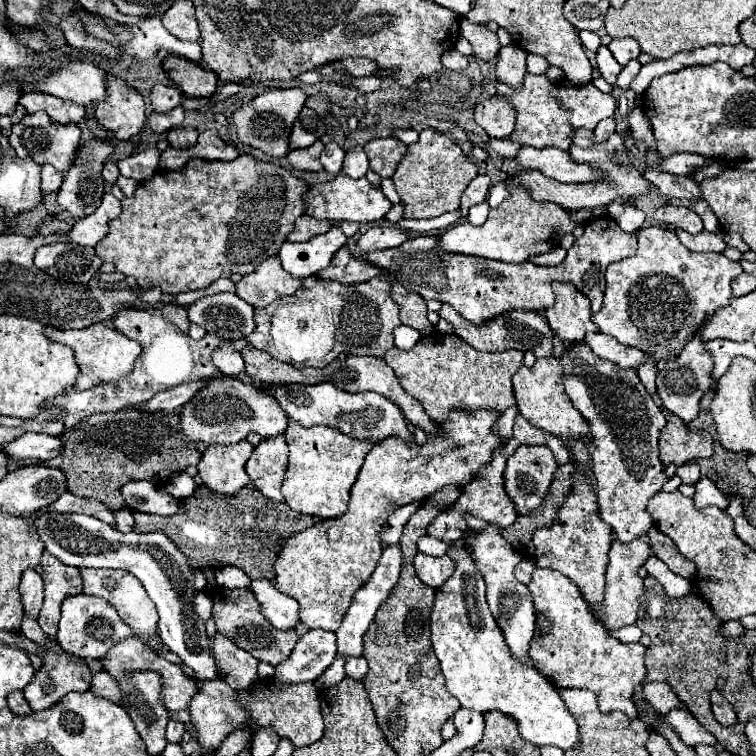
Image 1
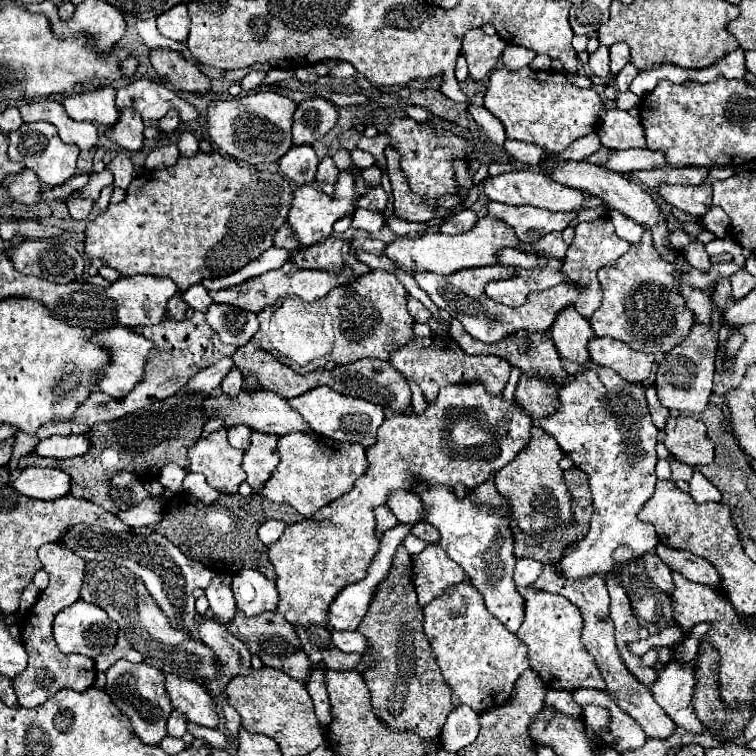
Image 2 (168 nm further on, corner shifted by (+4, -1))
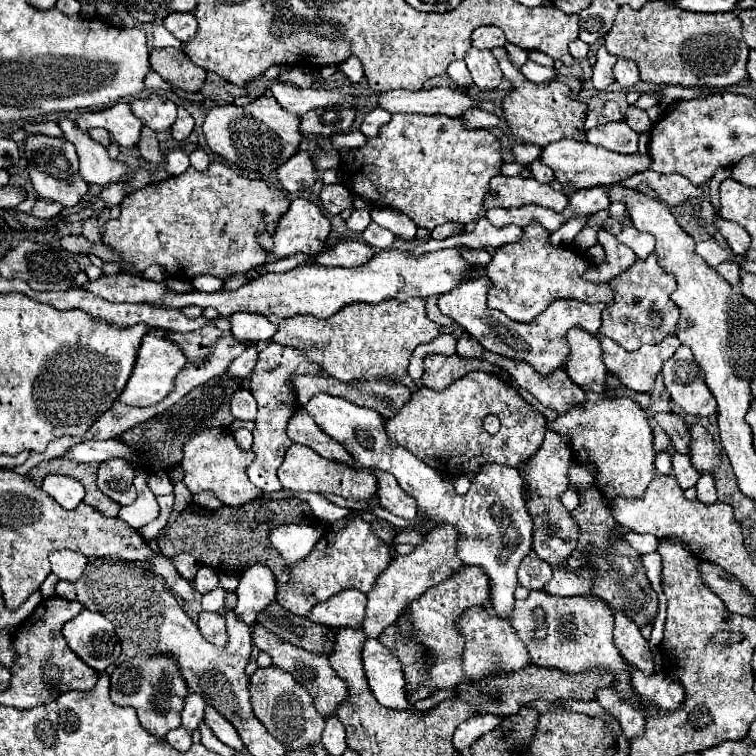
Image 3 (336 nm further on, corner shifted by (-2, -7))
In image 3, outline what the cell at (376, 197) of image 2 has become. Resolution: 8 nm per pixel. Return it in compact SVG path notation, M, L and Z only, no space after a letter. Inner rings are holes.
M324 184L320 192L322 206L330 214L340 214L346 208L352 208L352 194L342 184Z

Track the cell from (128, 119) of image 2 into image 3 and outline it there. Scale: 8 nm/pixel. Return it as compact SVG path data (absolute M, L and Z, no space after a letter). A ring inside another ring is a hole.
M142 128L142 138L138 140L138 150L140 150L140 156L148 162L160 162L162 160L162 152L158 148L158 140L156 140L156 132L150 130L150 128Z

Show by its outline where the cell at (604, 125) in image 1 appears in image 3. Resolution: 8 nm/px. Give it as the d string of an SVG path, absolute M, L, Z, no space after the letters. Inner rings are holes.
M540 160L532 162L532 164L530 164L530 170L532 170L532 176L534 176L536 182L540 182L540 184L550 184L550 182L554 182L554 172L552 172L546 164L542 164Z

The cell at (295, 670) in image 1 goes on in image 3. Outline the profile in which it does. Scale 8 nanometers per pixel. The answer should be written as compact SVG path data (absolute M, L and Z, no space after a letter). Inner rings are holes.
M368 638L362 648L364 672L376 700L392 710L406 710L410 704L404 692L404 674L398 658L378 640Z

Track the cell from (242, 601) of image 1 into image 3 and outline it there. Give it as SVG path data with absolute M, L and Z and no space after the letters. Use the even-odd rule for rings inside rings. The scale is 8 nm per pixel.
M252 626L252 642L254 646L260 650L260 652L266 652L270 654L272 658L272 664L280 670L286 670L290 672L308 692L310 696L314 698L314 706L316 710L322 714L322 716L330 716L334 714L336 706L346 698L346 682L340 680L334 670L330 668L328 664L328 658L326 656L318 656L318 654L312 654L312 652L306 652L290 642L286 642L284 638L280 640L276 634L270 634L270 630L266 630L264 626Z

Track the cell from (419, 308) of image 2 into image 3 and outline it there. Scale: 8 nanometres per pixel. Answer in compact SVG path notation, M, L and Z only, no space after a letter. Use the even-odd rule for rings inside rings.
M426 298L426 316L432 320L432 322L436 322L438 326L452 326L454 322L452 322L452 318L448 318L448 316L444 316L442 312L440 312L440 308L438 308L438 298Z

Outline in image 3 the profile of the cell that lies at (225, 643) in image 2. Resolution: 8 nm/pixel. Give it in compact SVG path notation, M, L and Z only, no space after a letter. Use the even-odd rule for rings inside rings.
M200 612L198 616L198 628L202 632L202 636L218 646L218 648L226 648L228 644L228 634L226 634L226 624L224 624L224 616L222 614L210 614L210 612Z

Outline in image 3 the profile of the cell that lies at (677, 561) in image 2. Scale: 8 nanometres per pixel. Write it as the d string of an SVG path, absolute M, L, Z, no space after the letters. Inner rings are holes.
M700 562L698 570L700 570L706 586L722 598L722 602L726 604L726 608L730 612L736 612L742 616L752 616L754 598L746 588L742 588L742 584L732 574L728 574L718 564L710 564L710 562Z

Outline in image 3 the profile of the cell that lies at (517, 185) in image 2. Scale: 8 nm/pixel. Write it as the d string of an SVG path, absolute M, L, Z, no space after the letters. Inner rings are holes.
M498 174L490 180L490 190L484 196L486 208L520 208L526 204L538 204L562 212L568 206L568 198L552 186L538 184L534 178Z

